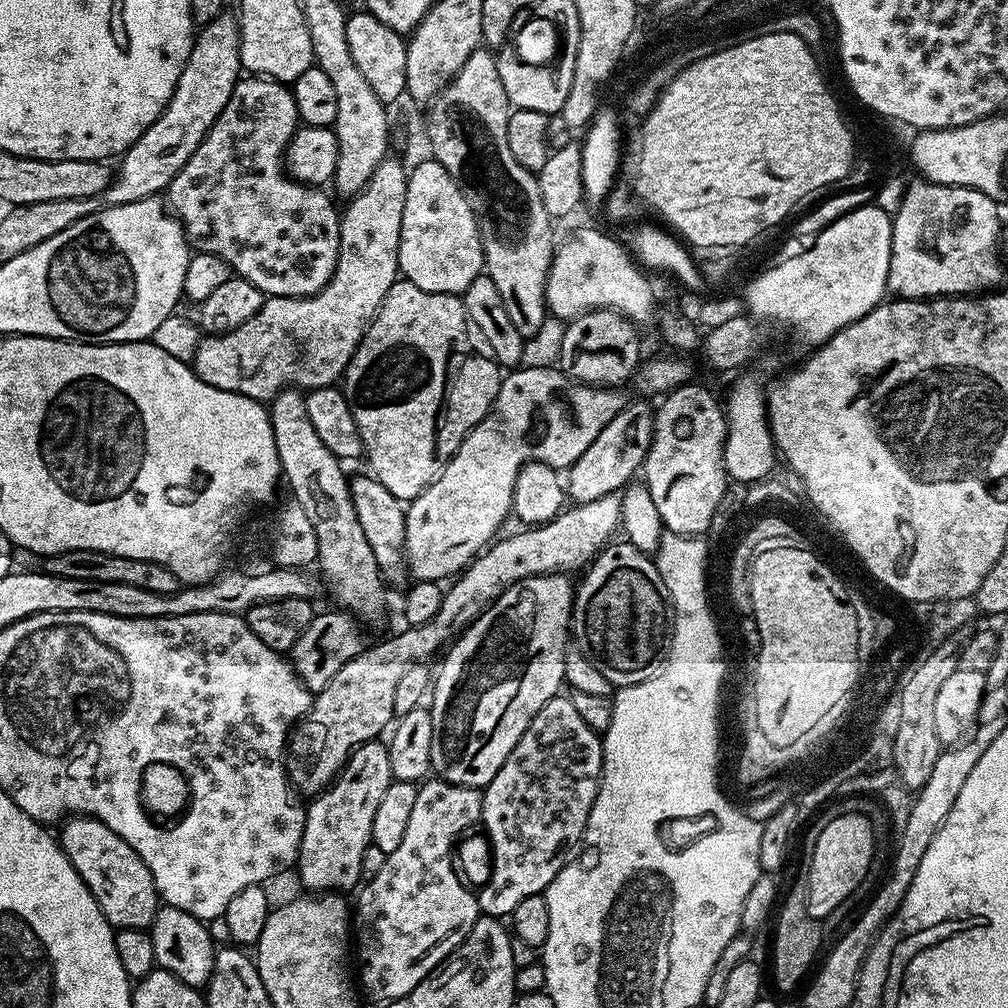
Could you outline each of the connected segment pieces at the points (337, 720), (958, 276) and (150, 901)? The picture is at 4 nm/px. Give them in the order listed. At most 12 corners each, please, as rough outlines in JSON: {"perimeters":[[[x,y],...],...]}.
{"perimeters":[[[620,496],[573,503],[485,548],[430,622],[346,662],[286,748],[308,798],[396,716],[394,686],[511,584],[568,574],[620,527]],[[909,183],[892,221],[888,292],[1001,287],[997,201]],[[93,816],[60,846],[113,929],[151,929],[162,901],[134,846]]]}

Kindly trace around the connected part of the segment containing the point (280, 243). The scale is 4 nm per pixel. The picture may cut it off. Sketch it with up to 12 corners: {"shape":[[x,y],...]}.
{"shape":[[236,81],[168,183],[196,252],[265,297],[336,273],[341,213],[282,157],[291,87]]}

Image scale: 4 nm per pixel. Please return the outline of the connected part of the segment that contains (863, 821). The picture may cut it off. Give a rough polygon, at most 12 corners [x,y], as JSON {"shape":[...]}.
{"shape":[[860,810],[814,843],[806,903],[827,921],[872,868],[878,841]]}

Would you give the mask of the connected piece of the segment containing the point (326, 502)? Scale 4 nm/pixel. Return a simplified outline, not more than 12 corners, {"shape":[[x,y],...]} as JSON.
{"shape":[[303,391],[268,408],[291,499],[318,534],[337,605],[384,612],[386,584],[349,473],[318,438]]}

